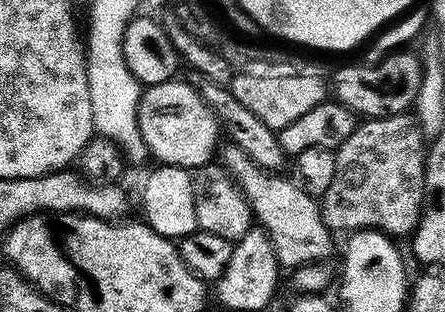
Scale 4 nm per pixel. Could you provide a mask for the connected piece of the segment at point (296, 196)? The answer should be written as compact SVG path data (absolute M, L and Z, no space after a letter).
M225 143L222 148L222 156L223 152L222 163L224 167L232 175L232 179L239 184L240 191L244 193L252 208L255 223L263 228L264 233L270 238L270 242L274 246L274 254L280 259L281 265L285 269L293 270L304 264L318 264L327 261L329 259L327 256L332 252L334 233L326 226L326 222L322 218L317 197L310 195L295 179L293 179L294 181L287 180L284 174L279 171L264 171L248 158L237 144Z

